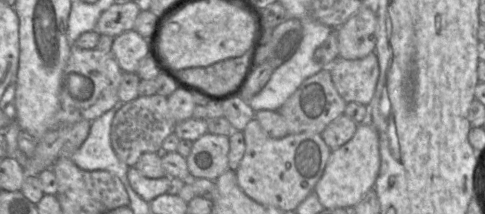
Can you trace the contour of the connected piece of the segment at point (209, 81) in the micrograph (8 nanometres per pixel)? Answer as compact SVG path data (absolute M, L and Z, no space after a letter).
M248 50L241 57L226 59L206 67L176 70L174 79L198 90L203 95L218 95L230 91L239 83L250 55Z

